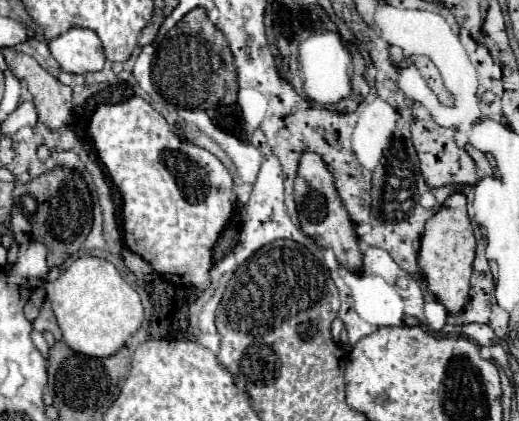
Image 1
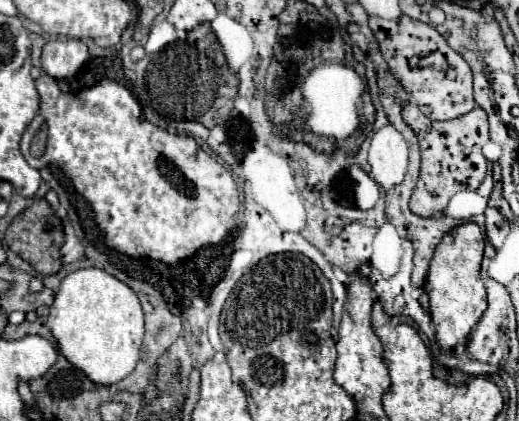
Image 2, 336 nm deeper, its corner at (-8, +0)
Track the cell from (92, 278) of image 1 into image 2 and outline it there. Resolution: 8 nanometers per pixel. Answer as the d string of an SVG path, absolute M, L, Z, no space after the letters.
M86 267L78 269L70 275L66 275L60 283L60 289L56 293L56 299L50 307L48 317L48 329L58 341L60 353L78 369L82 369L92 381L98 385L114 385L122 381L126 375L130 375L138 363L138 353L144 337L144 313L138 295L122 281L118 281L114 275L106 273L98 267Z

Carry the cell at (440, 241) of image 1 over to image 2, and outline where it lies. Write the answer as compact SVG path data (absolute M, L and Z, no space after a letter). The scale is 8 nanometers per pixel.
M466 221L444 235L430 261L424 289L430 297L430 315L436 325L436 339L440 349L454 349L460 341L466 341L472 327L486 311L486 291L480 279L480 261L484 253L484 233L472 221Z

